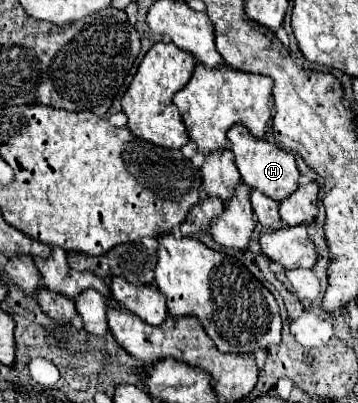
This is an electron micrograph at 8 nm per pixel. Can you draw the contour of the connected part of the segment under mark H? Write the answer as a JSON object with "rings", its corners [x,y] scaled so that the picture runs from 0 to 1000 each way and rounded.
{"rings":[[[673,305],[651,310],[634,325],[634,345],[645,350],[640,365],[656,380],[656,404],[662,404],[662,419],[673,429],[673,444],[701,469],[718,469],[718,474],[740,479],[746,489],[757,489],[768,499],[785,499],[785,494],[807,489],[835,464],[835,424],[824,414],[824,385],[818,380],[802,380],[796,370],[785,370],[774,360],[757,360],[746,345],[707,340],[696,330],[696,320]]]}

